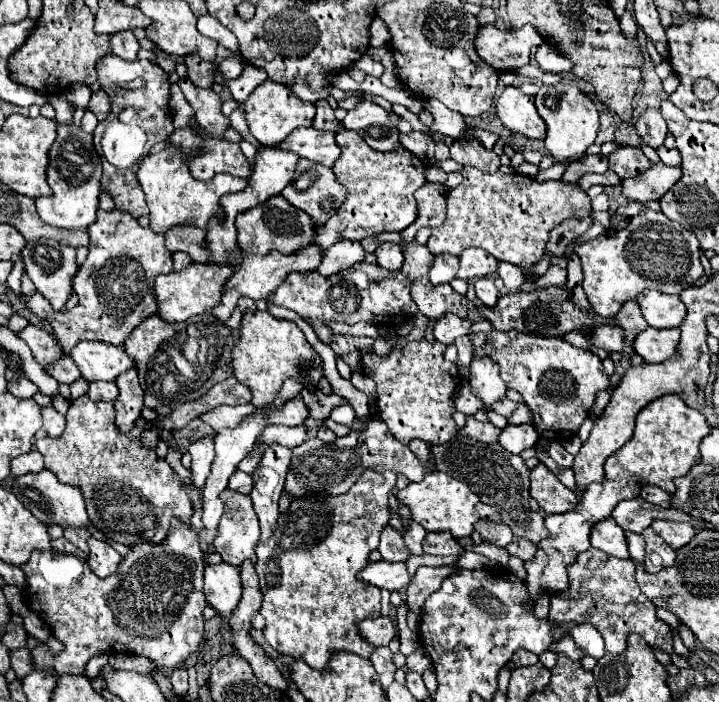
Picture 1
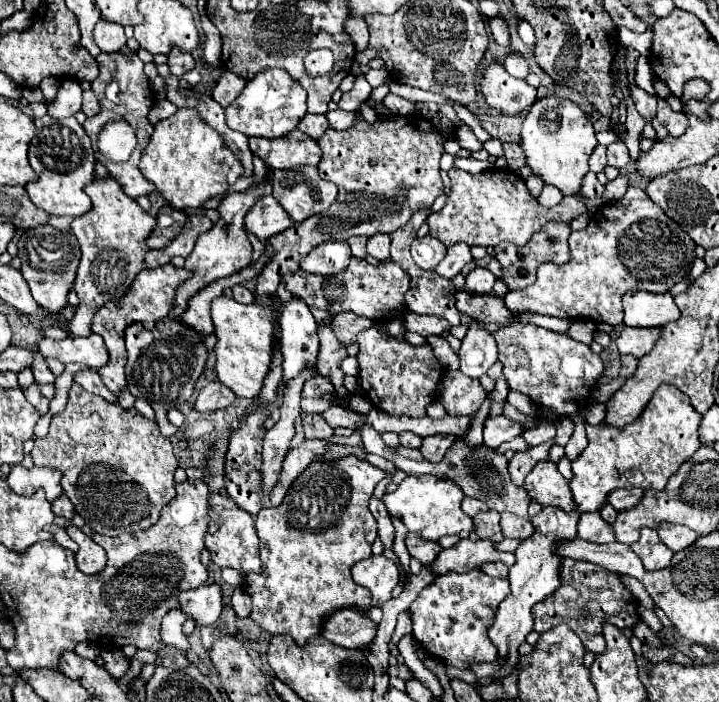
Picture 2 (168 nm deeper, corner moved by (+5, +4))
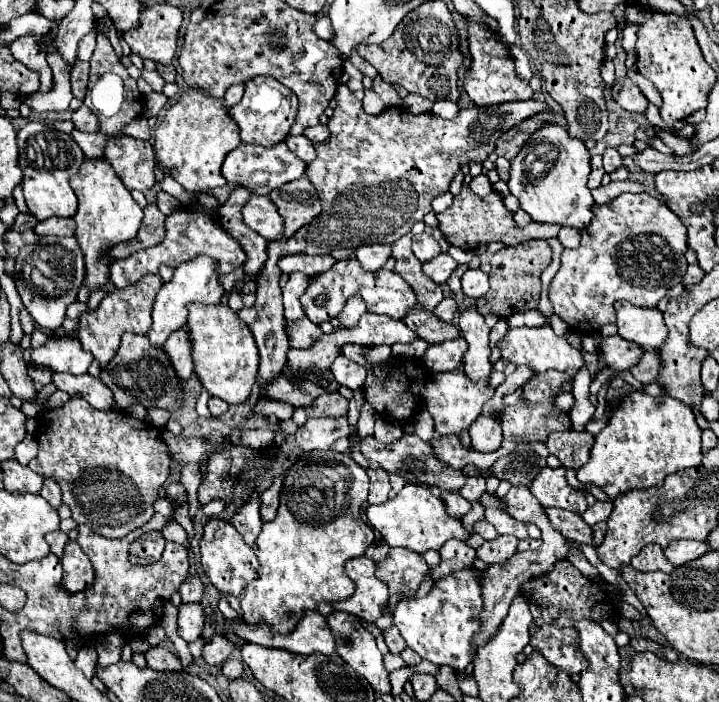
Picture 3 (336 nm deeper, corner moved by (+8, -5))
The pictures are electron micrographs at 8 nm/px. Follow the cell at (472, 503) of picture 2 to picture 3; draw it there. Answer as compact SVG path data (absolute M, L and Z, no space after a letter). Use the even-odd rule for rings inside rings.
M442 492L440 498L442 498L448 514L452 514L456 518L462 518L470 510L470 502L464 500L458 492Z

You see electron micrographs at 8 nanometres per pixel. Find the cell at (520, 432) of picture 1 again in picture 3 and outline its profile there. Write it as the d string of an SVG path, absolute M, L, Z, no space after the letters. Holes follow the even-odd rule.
M478 416L468 428L468 434L472 440L472 448L478 452L492 452L502 442L502 428L498 420L488 416Z

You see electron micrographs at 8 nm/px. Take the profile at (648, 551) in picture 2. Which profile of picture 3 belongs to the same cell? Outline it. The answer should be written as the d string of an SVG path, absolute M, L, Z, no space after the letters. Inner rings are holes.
M650 544L646 546L636 558L632 558L632 566L636 570L642 570L642 572L666 572L670 574L674 570L674 566L664 558L664 550L656 544Z

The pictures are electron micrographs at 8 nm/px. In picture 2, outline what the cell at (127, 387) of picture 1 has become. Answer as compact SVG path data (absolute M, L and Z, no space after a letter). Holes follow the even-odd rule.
M171 263L161 265L157 269L143 269L143 273L139 273L139 277L133 281L129 293L119 303L109 303L95 313L95 321L93 321L91 329L93 329L93 333L99 333L105 339L105 345L109 351L109 363L99 369L99 375L101 375L103 383L107 385L107 389L111 389L111 393L119 395L121 391L127 389L127 379L125 379L127 351L125 351L123 331L135 321L139 321L146 329L151 330L157 321L165 319L171 313L171 309L175 307L175 289L179 289L179 285L183 285L183 281L187 281L187 277L191 277L191 271L187 271L185 267L177 269Z

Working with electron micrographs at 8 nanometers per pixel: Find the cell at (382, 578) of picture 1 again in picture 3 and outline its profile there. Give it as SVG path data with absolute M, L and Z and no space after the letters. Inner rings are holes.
M358 556L346 562L346 574L356 584L352 598L334 602L334 610L342 610L362 618L364 622L376 622L382 612L380 606L388 600L388 586L374 576L376 564L366 556Z

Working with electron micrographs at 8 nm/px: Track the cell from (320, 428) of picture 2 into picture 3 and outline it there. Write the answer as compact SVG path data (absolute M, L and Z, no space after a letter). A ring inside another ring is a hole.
M310 418L296 432L296 442L302 450L330 450L334 442L348 436L348 418Z

